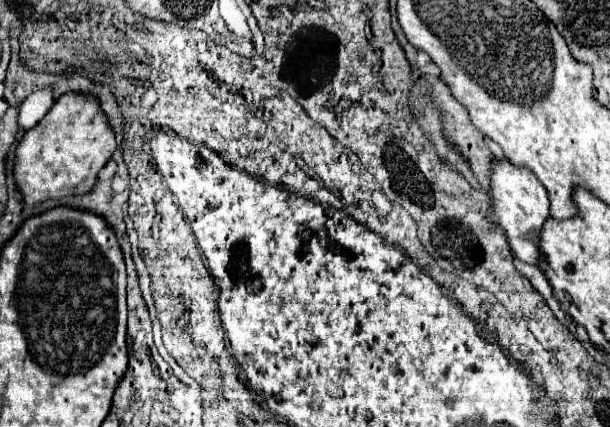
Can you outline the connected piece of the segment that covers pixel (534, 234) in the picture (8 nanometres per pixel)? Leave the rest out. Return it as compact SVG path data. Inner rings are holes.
M495 160L491 176L491 200L493 206L489 218L507 234L507 242L513 254L527 264L539 266L539 232L543 230L543 224L549 218L549 196L543 184L533 176L531 170L519 168L509 160Z

